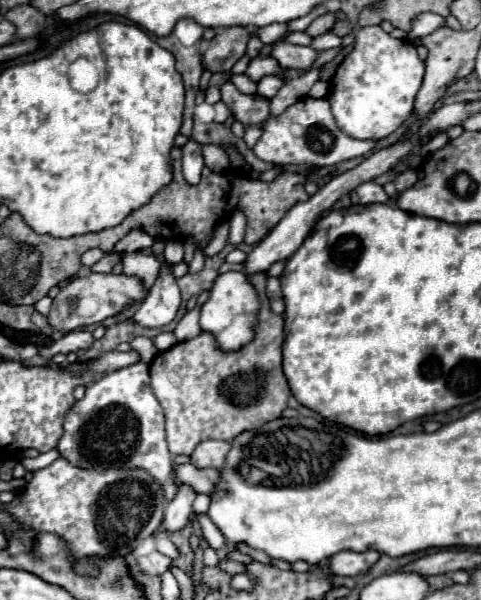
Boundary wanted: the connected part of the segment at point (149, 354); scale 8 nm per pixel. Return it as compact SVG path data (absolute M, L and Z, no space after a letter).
M144 338L144 340L132 340L130 344L132 344L134 350L140 352L140 356L142 356L144 362L152 362L154 356L158 354L158 348L154 346L154 342L152 342L150 338Z

